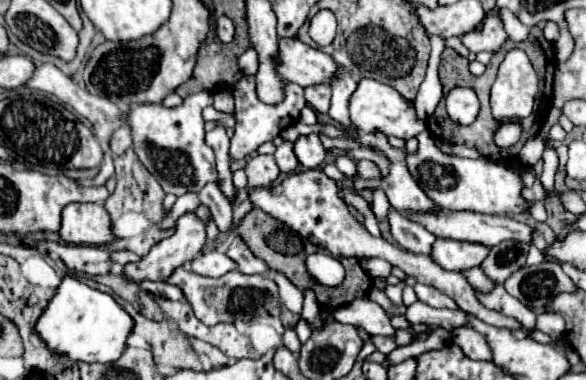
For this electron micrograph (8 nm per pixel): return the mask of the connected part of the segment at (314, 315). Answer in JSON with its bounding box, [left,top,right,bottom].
[302,290,324,330]

